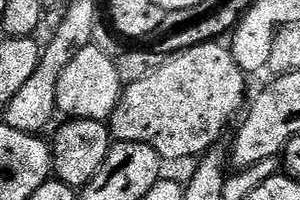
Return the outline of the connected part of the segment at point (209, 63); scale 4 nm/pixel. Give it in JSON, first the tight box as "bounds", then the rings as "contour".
{"bounds":[110,41,246,162],"contour":[[[219,41],[204,42],[171,55],[146,80],[124,86],[118,104],[110,119],[112,137],[116,142],[137,142],[154,148],[161,159],[176,162],[179,158],[199,159],[221,141],[228,121],[240,110],[244,102],[244,81],[246,75],[238,68],[231,49],[220,46]]]}

